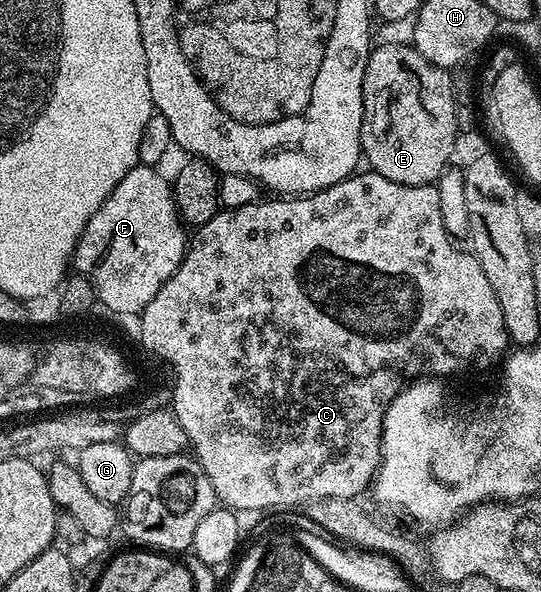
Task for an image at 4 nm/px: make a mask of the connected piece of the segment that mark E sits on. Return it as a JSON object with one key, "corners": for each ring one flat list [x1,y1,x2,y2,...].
{"corners":[[409,43,382,44,371,47,362,83,362,154,365,163,388,182,404,186,434,184,451,163,454,143,460,140,457,128,457,106,451,73,438,68,421,56]]}

